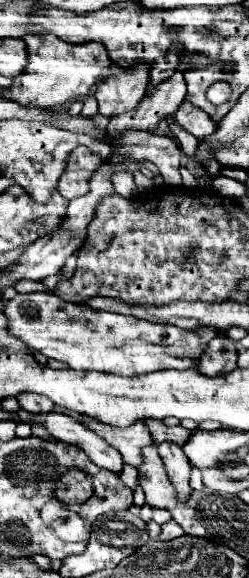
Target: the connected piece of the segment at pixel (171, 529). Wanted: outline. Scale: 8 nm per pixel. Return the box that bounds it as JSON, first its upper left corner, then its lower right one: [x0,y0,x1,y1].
[161,520,185,540]

